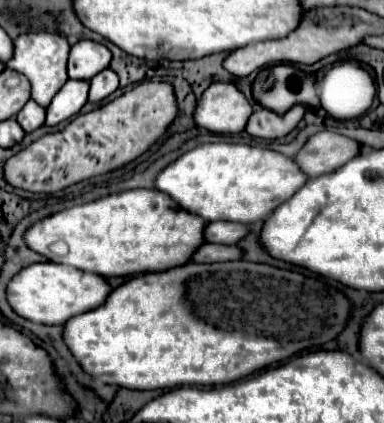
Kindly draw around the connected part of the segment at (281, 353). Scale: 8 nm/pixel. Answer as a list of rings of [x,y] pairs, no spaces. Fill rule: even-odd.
[[[227,261],[227,263],[211,263],[211,265],[201,265],[201,263],[185,263],[181,267],[173,267],[167,271],[157,271],[157,273],[141,273],[135,275],[131,279],[127,279],[123,285],[119,285],[117,289],[113,289],[107,299],[91,309],[85,311],[81,315],[71,317],[65,325],[63,325],[63,341],[69,347],[69,351],[73,353],[75,361],[79,363],[79,367],[91,375],[93,379],[107,383],[107,385],[117,385],[117,387],[125,387],[125,389],[173,389],[173,387],[181,387],[181,385],[225,385],[231,381],[237,381],[253,371],[259,371],[275,361],[287,359],[293,353],[299,353],[303,349],[327,343],[331,339],[337,337],[337,333],[345,327],[347,317],[349,317],[349,301],[345,299],[345,295],[339,289],[341,285],[323,277],[305,277],[299,271],[291,271],[291,269],[277,269],[271,265],[263,265],[263,263],[249,263],[249,261]]]

